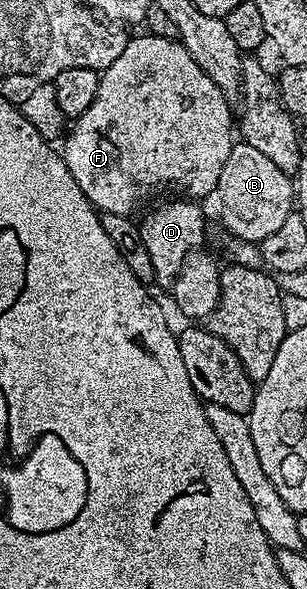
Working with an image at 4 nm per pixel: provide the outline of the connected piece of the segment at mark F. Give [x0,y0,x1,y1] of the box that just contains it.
[60,32,235,215]

